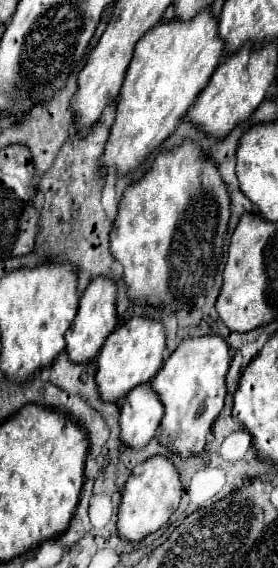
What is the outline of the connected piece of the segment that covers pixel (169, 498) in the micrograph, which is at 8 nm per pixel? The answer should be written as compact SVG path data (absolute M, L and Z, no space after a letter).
M154 456L148 458L142 464L136 464L132 474L128 476L118 508L118 534L120 538L128 542L140 542L148 534L156 532L160 526L164 526L174 510L178 508L182 494L182 486L178 480L176 466L166 456Z

